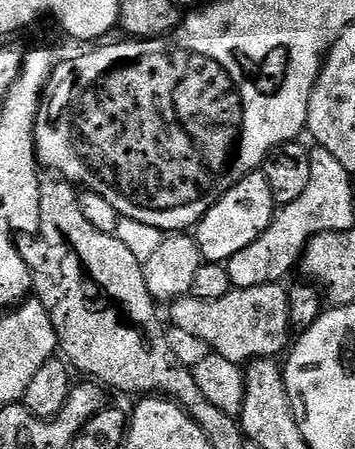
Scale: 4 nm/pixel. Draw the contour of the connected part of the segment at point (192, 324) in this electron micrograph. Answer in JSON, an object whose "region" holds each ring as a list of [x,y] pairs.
{"region":[[[276,283],[232,290],[224,294],[224,298],[216,298],[216,302],[204,302],[191,295],[181,296],[169,305],[169,323],[203,339],[213,355],[228,358],[228,362],[245,366],[252,360],[278,358],[292,344],[290,294],[282,287],[281,283]]]}

